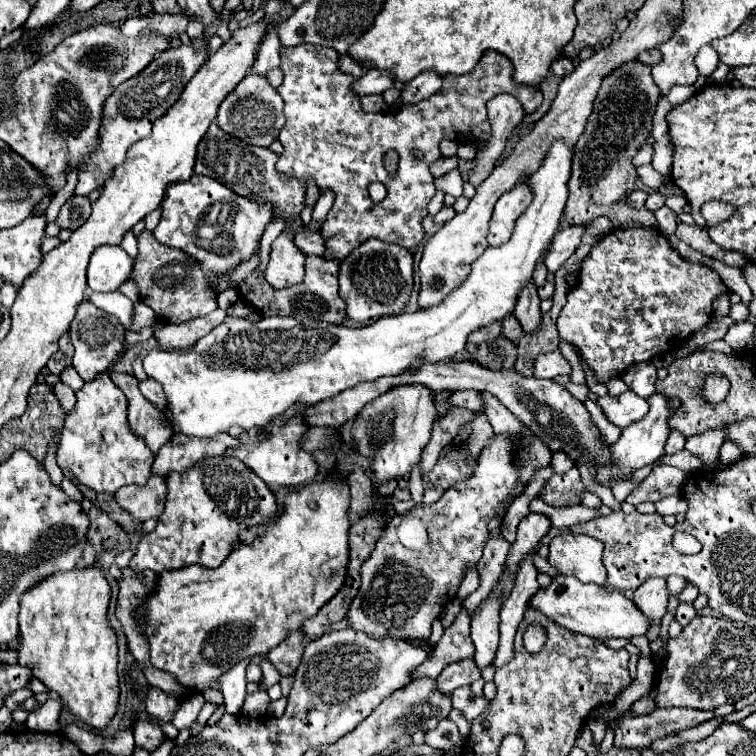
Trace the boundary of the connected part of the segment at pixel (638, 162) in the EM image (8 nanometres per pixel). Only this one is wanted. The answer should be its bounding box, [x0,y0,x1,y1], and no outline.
[634,144,654,166]

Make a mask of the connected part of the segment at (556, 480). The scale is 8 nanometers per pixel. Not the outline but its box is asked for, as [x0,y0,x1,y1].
[540,474,584,506]

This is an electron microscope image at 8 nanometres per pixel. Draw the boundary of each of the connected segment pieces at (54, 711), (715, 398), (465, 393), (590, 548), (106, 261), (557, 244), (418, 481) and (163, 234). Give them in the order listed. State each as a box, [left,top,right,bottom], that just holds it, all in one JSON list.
[[28,694,62,734],[704,376,728,404],[450,390,482,412],[548,534,606,586],[88,246,132,292],[544,224,586,272],[408,462,424,504],[154,174,272,274]]

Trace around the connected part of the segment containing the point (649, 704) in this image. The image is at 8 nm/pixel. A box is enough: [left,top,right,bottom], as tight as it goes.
[630,694,657,715]

